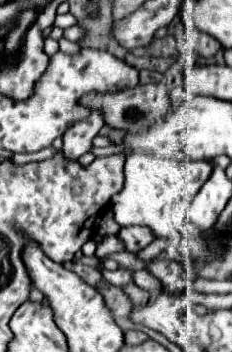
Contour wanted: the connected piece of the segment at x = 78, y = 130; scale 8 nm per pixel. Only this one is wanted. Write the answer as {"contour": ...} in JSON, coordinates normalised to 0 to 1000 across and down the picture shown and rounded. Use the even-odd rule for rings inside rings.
{"contour":[[[431,315],[388,321],[371,338],[328,344],[319,355],[284,361],[267,395],[276,395],[276,418],[267,435],[284,452],[336,452],[345,440],[362,440],[371,429],[397,423],[397,395],[422,384],[422,372],[440,366],[448,344],[440,332],[422,332]]]}

